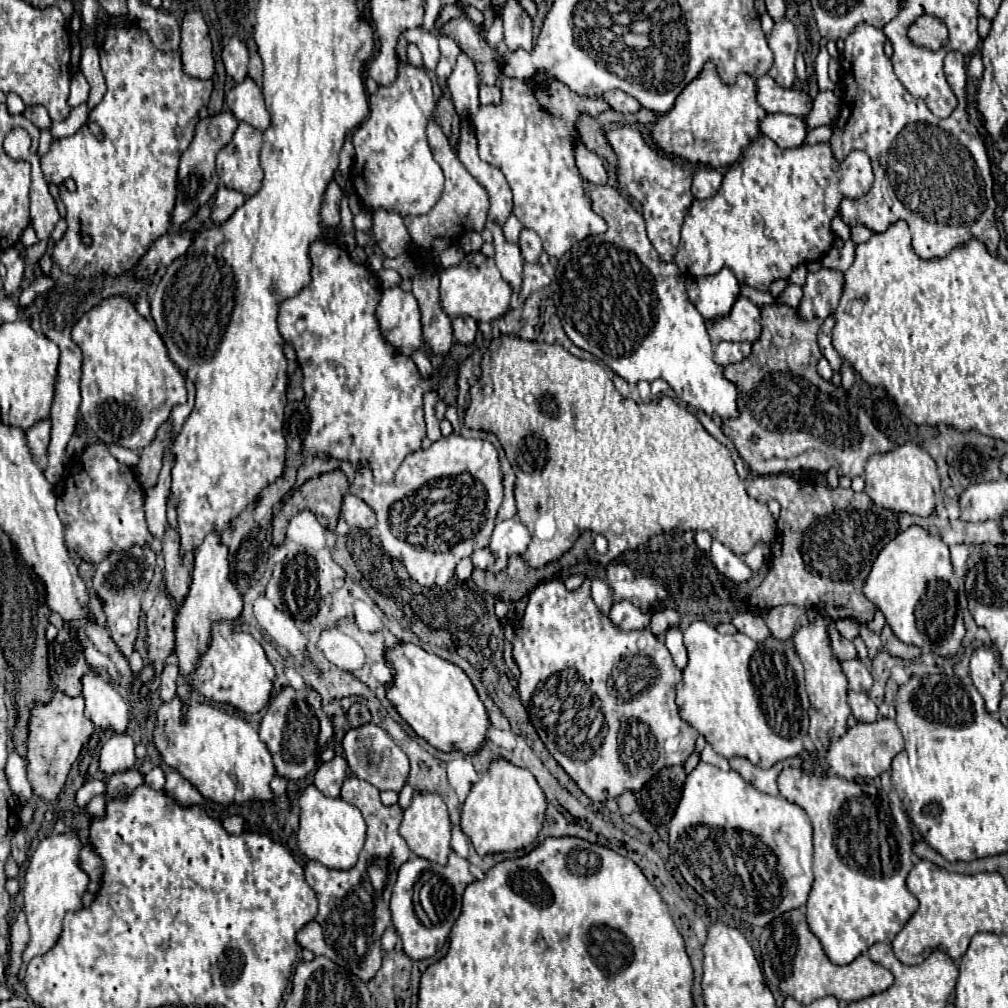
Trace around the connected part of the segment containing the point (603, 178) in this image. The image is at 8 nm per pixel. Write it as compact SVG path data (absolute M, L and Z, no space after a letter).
M578 145L576 163L578 163L584 179L588 179L594 185L608 185L608 173L604 169L604 163L594 151L588 151L584 145Z

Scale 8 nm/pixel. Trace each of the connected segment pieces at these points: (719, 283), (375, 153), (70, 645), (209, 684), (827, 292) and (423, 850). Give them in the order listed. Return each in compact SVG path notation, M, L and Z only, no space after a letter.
M730 269L718 271L718 275L690 279L688 297L700 315L710 323L716 317L728 315L740 293L738 279Z
M400 61L394 83L388 87L378 85L378 91L370 95L368 103L370 113L352 135L356 155L350 179L360 203L368 211L384 209L400 217L430 213L444 187L442 169L434 161L426 141L426 123L436 109L430 75L424 67Z
M52 615L52 623L58 627L58 637L48 645L48 667L52 685L64 695L78 697L82 693L80 677L90 673L90 667L74 641L74 633L62 623L62 619L58 615Z
M214 631L210 649L198 661L198 669L194 673L192 685L208 701L226 703L246 715L254 715L254 713L262 711L264 707L268 707L274 681L276 681L274 665L268 661L262 645L252 635L236 633L234 645L232 645L218 631Z
M822 267L816 273L806 275L802 287L804 297L798 305L798 319L826 319L838 307L844 289L844 273L836 269Z
M416 793L410 807L404 811L404 819L400 825L400 835L406 839L412 853L418 857L430 859L438 865L446 865L448 855L452 851L450 831L452 831L452 825L450 825L448 809L446 809L446 803L442 801L442 797L436 793Z

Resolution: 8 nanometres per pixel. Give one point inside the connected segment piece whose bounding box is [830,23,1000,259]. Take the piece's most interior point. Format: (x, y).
(934, 173)

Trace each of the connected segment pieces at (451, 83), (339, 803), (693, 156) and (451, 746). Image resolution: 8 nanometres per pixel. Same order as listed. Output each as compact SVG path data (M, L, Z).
M460 53L458 63L448 79L448 89L452 103L456 107L456 113L464 119L472 119L474 113L480 109L478 103L478 73L474 67L474 61Z
M308 785L298 799L300 805L300 829L298 829L298 847L308 857L332 869L350 869L354 867L358 853L364 847L366 823L360 811L346 803L344 799L326 797L314 785Z
M708 59L698 79L692 79L682 89L674 107L654 123L650 135L658 149L674 157L678 155L688 163L724 169L738 161L742 157L742 149L760 135L758 123L764 115L766 111L756 103L754 79L742 73L732 85L726 85L714 63Z
M400 643L388 649L386 657L396 669L388 699L396 705L400 717L438 751L446 753L458 749L470 755L478 753L480 745L488 739L490 719L470 677L454 663L430 655L414 643Z

